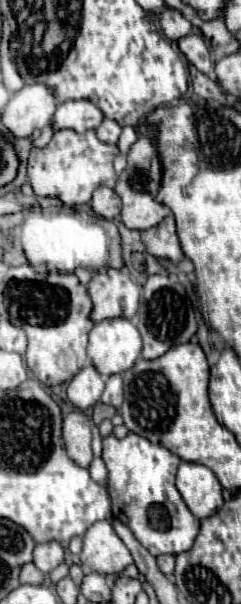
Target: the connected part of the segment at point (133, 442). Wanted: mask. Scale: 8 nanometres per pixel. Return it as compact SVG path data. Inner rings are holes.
M128 434L118 440L104 438L102 460L108 468L108 494L112 500L112 514L122 520L136 536L136 540L152 554L180 554L192 548L198 536L200 522L184 504L174 478L180 458L170 454L164 446L152 444L138 434Z

